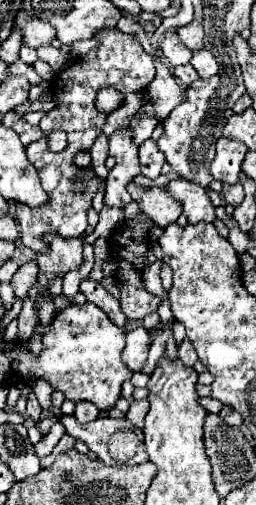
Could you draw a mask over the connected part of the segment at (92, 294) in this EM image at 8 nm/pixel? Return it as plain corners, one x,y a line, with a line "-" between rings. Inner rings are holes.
86,277
82,283
80,283
80,293
86,295
86,299
94,305
98,305
100,309
106,311
106,315
118,325
118,327
124,327
126,325
126,315
120,311
120,303
94,279

